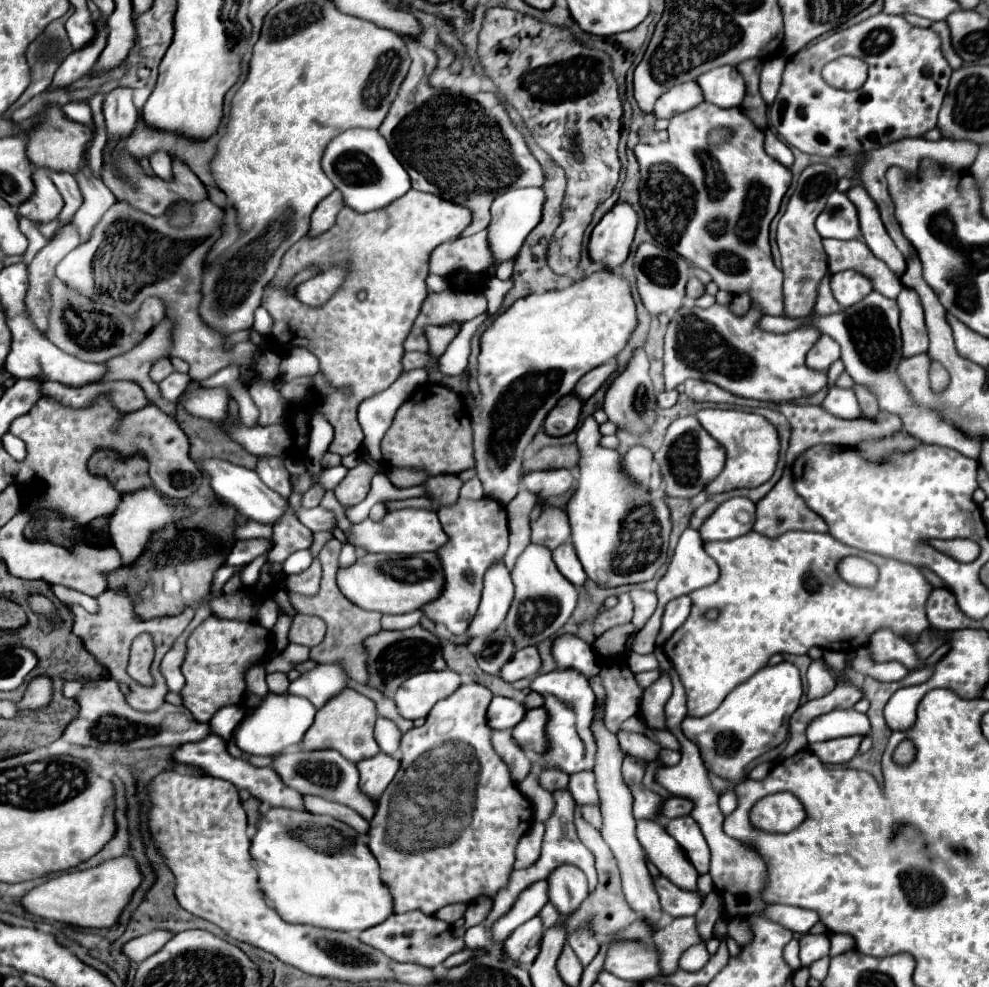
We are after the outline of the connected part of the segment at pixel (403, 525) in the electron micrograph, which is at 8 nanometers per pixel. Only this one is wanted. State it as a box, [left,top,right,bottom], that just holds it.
[348,508,448,554]

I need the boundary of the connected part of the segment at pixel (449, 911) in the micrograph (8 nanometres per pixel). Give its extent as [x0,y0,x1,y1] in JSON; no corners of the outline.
[436,902,466,922]

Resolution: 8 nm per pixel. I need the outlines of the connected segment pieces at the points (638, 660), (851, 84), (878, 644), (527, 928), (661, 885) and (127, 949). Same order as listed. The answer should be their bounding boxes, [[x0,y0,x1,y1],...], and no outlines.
[[628,652,658,674],[822,56,868,90],[868,630,918,670],[502,918,544,966],[654,876,704,918],[124,930,174,962]]

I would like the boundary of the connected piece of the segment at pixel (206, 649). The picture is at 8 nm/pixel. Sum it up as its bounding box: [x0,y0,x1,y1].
[182,616,272,722]

